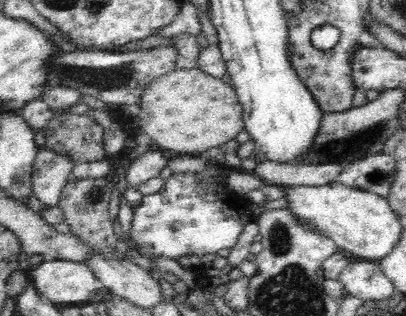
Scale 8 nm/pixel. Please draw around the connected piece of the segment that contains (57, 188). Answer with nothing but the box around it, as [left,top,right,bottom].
[31,147,75,205]

